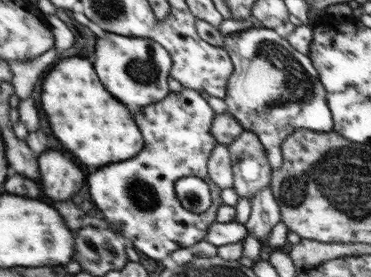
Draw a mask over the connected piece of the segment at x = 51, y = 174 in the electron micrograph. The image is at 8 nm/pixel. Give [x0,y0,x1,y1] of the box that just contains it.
[40,151,84,201]

